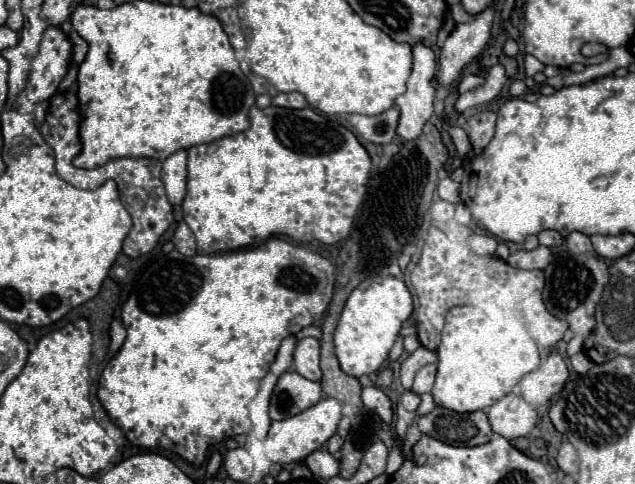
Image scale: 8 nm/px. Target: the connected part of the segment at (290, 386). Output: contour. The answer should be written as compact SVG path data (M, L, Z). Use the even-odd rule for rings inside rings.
M284 372L270 400L270 418L284 420L314 406L322 398L322 388L298 372Z

